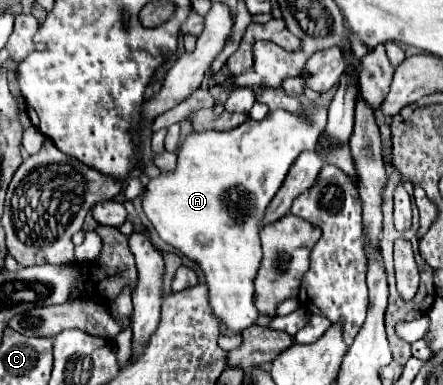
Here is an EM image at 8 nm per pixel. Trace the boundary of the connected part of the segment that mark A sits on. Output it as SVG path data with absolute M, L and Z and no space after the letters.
M310 106L302 114L288 110L274 110L264 120L250 120L242 126L226 132L208 130L202 134L190 134L180 150L176 170L170 174L160 174L152 178L144 192L144 212L154 224L160 238L174 246L180 254L196 260L206 276L210 288L210 308L214 316L234 334L242 332L248 326L254 326L258 320L258 308L254 304L254 276L260 266L260 220L284 182L292 162L302 152L312 152L318 144L318 138L328 122L326 106Z

